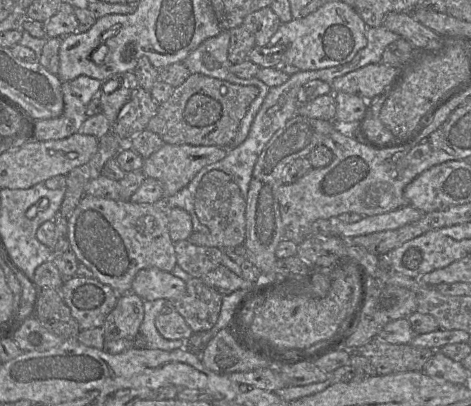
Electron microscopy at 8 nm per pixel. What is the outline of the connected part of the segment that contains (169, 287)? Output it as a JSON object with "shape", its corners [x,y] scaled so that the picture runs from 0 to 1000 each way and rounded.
{"shape":[[[314,658],[289,675],[276,719],[285,719],[304,739],[323,741],[348,734],[372,741],[393,724],[395,695],[363,670],[333,658]]]}

